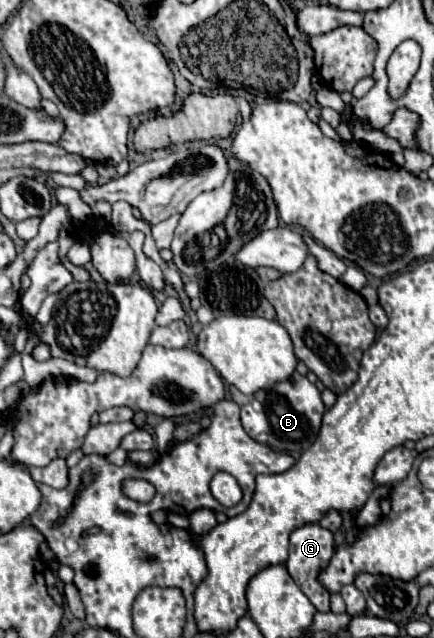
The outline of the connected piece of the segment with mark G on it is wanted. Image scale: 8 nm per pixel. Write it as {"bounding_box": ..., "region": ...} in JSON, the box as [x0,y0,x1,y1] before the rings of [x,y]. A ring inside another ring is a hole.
{"bounding_box":[286,523,334,611],"region":[[[308,523],[290,533],[290,557],[286,561],[286,567],[296,581],[296,585],[306,593],[306,597],[314,603],[318,611],[330,611],[330,593],[328,589],[318,581],[320,571],[328,567],[328,561],[334,555],[334,535],[320,527],[318,523]]]}

